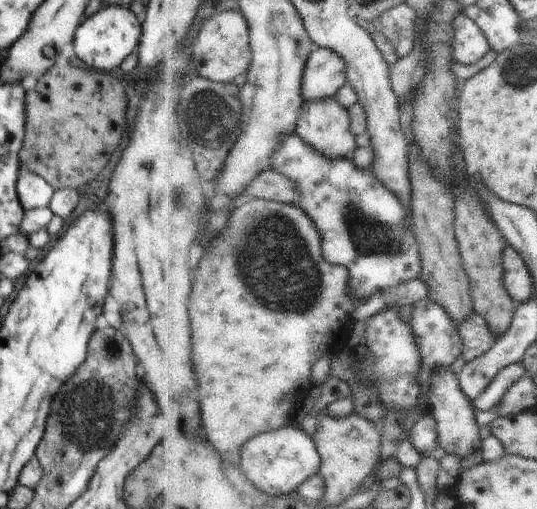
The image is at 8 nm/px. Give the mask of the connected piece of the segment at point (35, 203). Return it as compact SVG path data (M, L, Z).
M19 171L16 185L17 197L24 211L48 207L54 189L42 177L31 171Z

